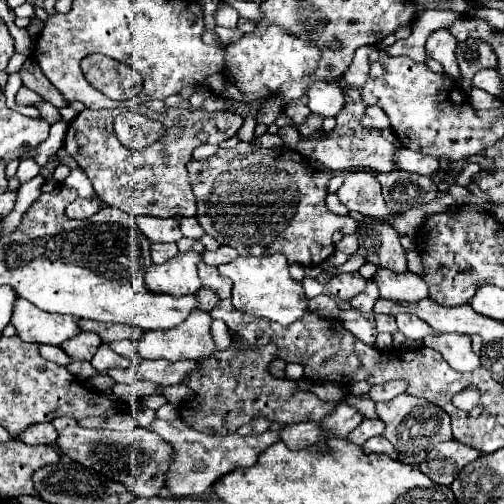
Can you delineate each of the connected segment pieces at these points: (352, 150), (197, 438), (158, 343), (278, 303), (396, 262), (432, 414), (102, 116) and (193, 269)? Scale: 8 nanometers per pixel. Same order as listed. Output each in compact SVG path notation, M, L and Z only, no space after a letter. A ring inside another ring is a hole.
M344 78L338 80L338 86L342 88L342 92L346 94L346 104L344 108L338 112L336 120L338 126L332 134L328 134L326 140L322 142L306 142L304 146L298 148L298 152L306 158L318 160L322 162L328 170L332 172L352 172L352 170L374 170L374 172L392 172L398 170L396 162L394 162L394 154L402 148L400 144L388 142L382 138L380 130L370 130L370 128L362 128L360 120L362 114L366 110L362 98L360 98L360 90L358 88L350 88L348 82Z
M154 418L154 422L148 426L148 430L160 434L166 442L170 442L174 446L174 458L172 458L170 470L166 474L166 484L168 484L168 490L172 496L182 496L182 498L204 494L230 470L254 466L260 452L264 452L270 444L278 442L278 432L272 432L272 430L268 430L260 436L248 436L248 438L240 438L238 434L230 434L226 438L208 436L208 434L188 428L180 418L172 420L172 422Z
M194 308L190 312L190 316L170 328L170 330L146 330L138 340L136 340L136 348L140 352L142 358L146 360L158 360L158 358L164 358L164 360L198 360L198 358L206 358L206 354L212 354L216 350L216 344L210 336L210 324L212 324L212 318L210 314Z
M272 254L272 256L238 256L230 264L218 266L218 272L228 276L234 282L232 290L232 304L254 316L254 318L264 318L270 322L278 322L282 326L290 326L302 314L308 310L308 298L304 296L304 288L300 282L294 282L288 272L288 262L282 258L282 254Z
M372 224L360 230L358 254L366 256L368 262L378 268L388 268L392 272L406 272L406 256L400 244L400 234L386 224Z
M400 394L388 404L376 404L376 412L378 412L378 418L386 424L384 438L394 446L394 450L398 452L398 460L404 464L420 464L438 442L452 440L450 416L442 408L426 400Z
M174 106L164 112L154 112L154 118L166 126L162 140L148 146L144 152L128 150L114 134L112 110L84 110L70 124L66 132L66 150L76 164L88 174L100 200L108 206L120 208L132 216L196 216L196 202L188 182L186 164L192 150L204 142L220 144L232 138L244 124L240 114L218 110L206 112L202 108Z
M180 252L172 258L172 262L162 266L152 264L146 270L144 284L152 294L170 294L174 298L196 294L202 286L198 278L198 262L198 252Z

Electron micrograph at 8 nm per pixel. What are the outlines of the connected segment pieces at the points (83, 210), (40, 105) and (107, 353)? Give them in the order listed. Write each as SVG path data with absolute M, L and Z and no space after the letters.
M76 198L68 208L66 216L68 218L90 218L100 210L100 200L86 200L86 198Z
M36 102L34 106L38 108L40 116L42 116L48 124L54 124L54 122L60 120L60 112L58 112L58 108L54 108L50 102Z
M102 344L98 348L98 352L94 354L94 358L90 360L90 364L98 370L98 372L106 372L108 368L126 368L130 366L130 362L126 358L120 358L108 344Z

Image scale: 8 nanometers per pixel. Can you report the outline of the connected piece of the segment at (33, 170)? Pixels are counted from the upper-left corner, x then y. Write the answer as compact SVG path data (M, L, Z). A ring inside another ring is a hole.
M24 158L24 160L20 162L20 168L18 168L16 176L18 176L20 182L28 182L28 180L32 180L34 176L38 176L38 172L40 172L40 166L36 164L36 160Z

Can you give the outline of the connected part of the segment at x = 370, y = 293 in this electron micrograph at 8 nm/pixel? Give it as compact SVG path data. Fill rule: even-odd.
M368 282L368 286L364 288L364 292L362 294L356 294L352 300L350 300L350 306L354 308L354 310L360 310L360 312L364 312L364 314L368 314L368 312L372 312L372 306L374 306L374 302L378 300L378 286L374 286L374 282Z

